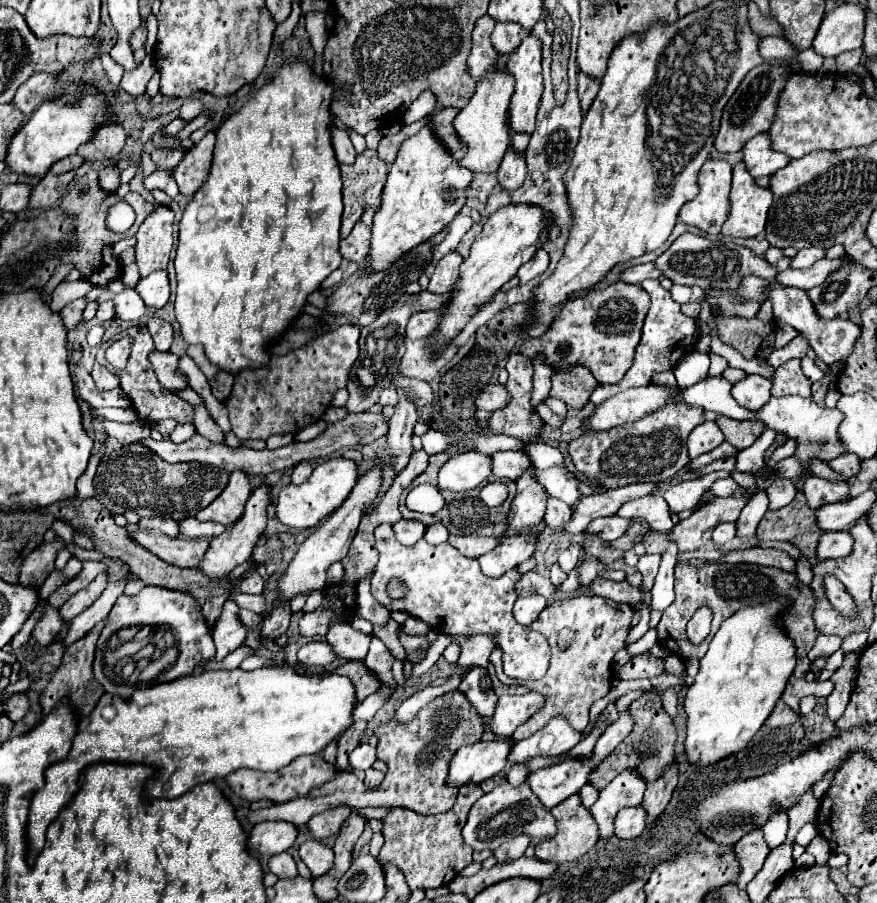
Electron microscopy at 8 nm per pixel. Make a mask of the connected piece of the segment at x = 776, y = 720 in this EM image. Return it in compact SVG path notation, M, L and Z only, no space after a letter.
M778 702L774 712L770 714L770 718L766 720L766 726L770 728L778 728L778 726L786 726L786 724L794 724L800 718L800 714L796 714L792 708L788 708L788 704Z

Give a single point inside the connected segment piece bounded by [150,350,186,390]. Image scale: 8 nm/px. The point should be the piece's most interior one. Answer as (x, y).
(164, 363)

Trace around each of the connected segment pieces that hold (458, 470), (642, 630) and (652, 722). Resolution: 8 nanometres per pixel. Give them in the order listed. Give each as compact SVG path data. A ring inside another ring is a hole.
M466 452L452 456L438 474L438 486L454 492L472 490L492 474L492 456Z
M642 604L640 612L640 621L633 629L630 630L625 647L640 639L649 630L648 622L650 619L650 610L647 606Z
M656 692L644 694L642 698L634 700L630 704L630 716L634 720L632 732L626 736L626 740L612 752L612 756L606 756L588 776L588 782L596 788L602 790L608 782L614 780L614 776L622 770L634 770L638 776L650 784L652 780L658 780L660 774L666 772L666 768L674 762L674 744L676 744L676 728L672 724L672 718L664 712L660 704L660 696Z

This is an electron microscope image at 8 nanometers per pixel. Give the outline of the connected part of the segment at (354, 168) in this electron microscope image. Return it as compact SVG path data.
M366 150L356 158L352 166L342 164L344 180L344 214L342 214L342 238L350 234L354 224L360 220L362 204L368 202L374 210L380 204L380 194L388 176L388 166L374 150Z

